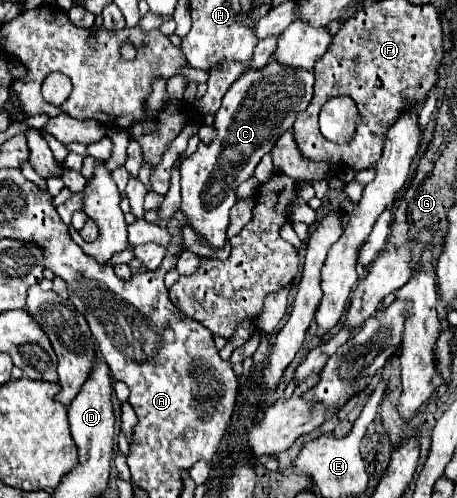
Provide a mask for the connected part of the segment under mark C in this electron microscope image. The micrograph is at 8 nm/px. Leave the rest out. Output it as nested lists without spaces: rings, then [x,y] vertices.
[[[275,60],[259,70],[243,72],[227,90],[213,124],[217,138],[209,146],[201,144],[197,152],[181,164],[181,212],[187,218],[187,226],[211,248],[221,250],[227,242],[225,232],[229,226],[229,210],[237,202],[237,186],[253,176],[259,160],[271,152],[281,134],[293,128],[297,114],[309,106],[311,98],[313,72],[281,66],[281,62]]]

